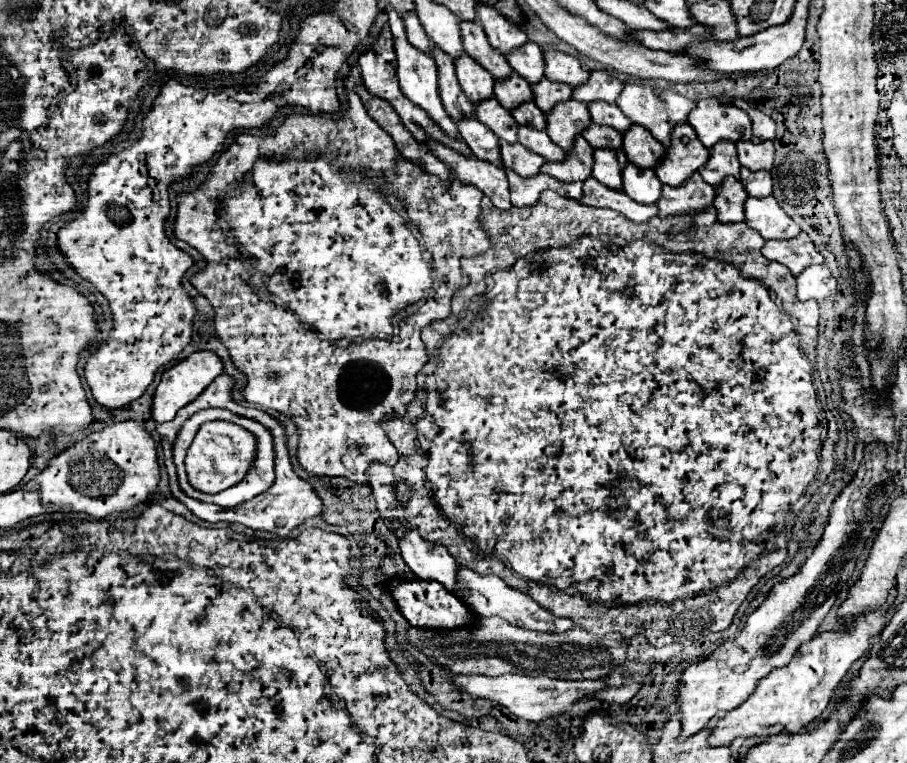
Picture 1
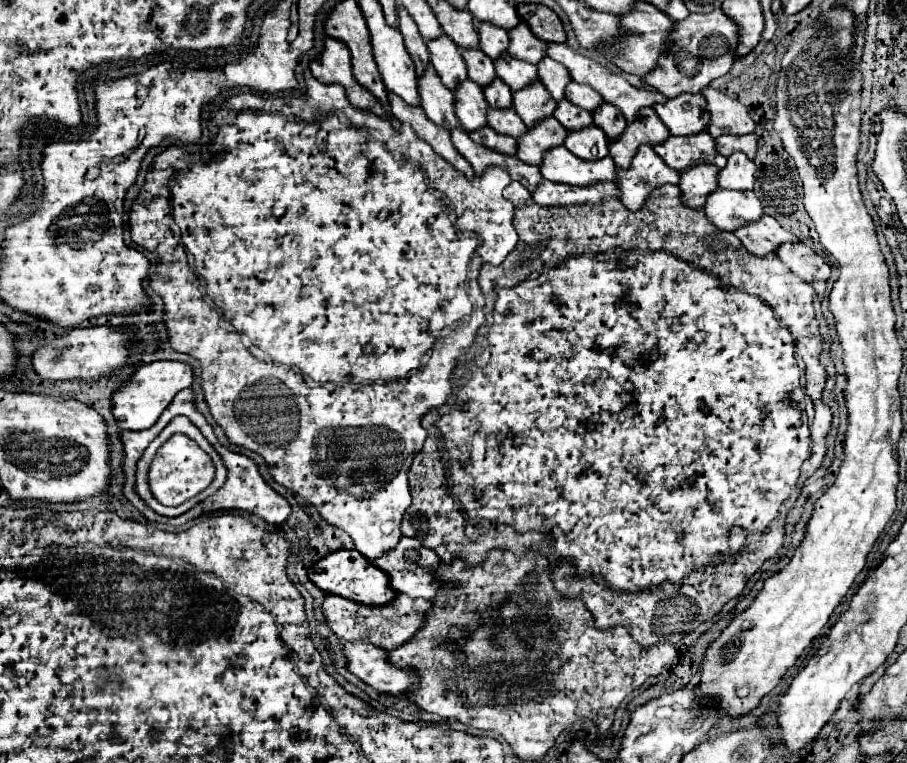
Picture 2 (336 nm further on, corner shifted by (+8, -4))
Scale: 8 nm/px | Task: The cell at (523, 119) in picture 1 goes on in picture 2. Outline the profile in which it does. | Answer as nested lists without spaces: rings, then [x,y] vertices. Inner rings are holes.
[[[498,77],[484,87],[484,95],[486,95],[486,101],[488,101],[490,107],[496,107],[496,109],[500,109],[500,107],[512,107],[512,91]]]

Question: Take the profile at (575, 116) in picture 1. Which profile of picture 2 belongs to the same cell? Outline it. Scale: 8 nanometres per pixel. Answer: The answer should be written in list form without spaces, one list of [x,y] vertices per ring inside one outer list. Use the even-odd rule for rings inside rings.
[[[534,81],[528,87],[512,93],[512,107],[526,123],[526,127],[530,127],[536,125],[538,119],[552,115],[556,101],[550,97],[550,93],[540,81]]]

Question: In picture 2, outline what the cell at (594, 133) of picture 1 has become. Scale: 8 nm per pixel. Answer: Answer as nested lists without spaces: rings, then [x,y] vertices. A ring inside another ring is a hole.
[[[568,99],[558,101],[558,107],[552,113],[566,129],[584,129],[592,125],[592,113],[586,109],[580,109],[578,105],[570,103]]]

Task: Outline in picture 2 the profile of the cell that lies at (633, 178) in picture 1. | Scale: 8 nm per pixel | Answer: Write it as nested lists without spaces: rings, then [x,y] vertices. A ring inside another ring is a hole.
[[[564,145],[554,147],[544,153],[540,163],[542,177],[568,183],[568,185],[590,185],[596,181],[616,181],[616,165],[610,157],[598,161],[584,161],[564,149]]]

